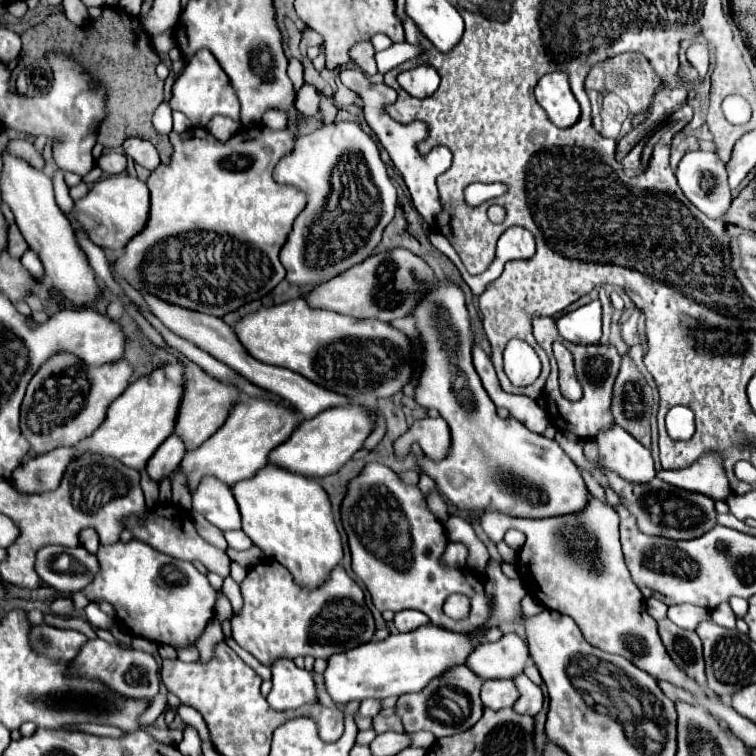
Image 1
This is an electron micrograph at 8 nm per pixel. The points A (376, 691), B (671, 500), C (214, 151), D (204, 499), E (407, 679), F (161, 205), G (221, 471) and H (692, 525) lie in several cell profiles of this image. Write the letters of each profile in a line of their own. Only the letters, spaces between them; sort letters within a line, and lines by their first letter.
A E
B H
C F
D
G

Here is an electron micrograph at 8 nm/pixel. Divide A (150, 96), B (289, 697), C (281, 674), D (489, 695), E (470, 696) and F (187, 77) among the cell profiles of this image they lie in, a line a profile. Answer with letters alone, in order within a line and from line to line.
A
B C
D
E
F

